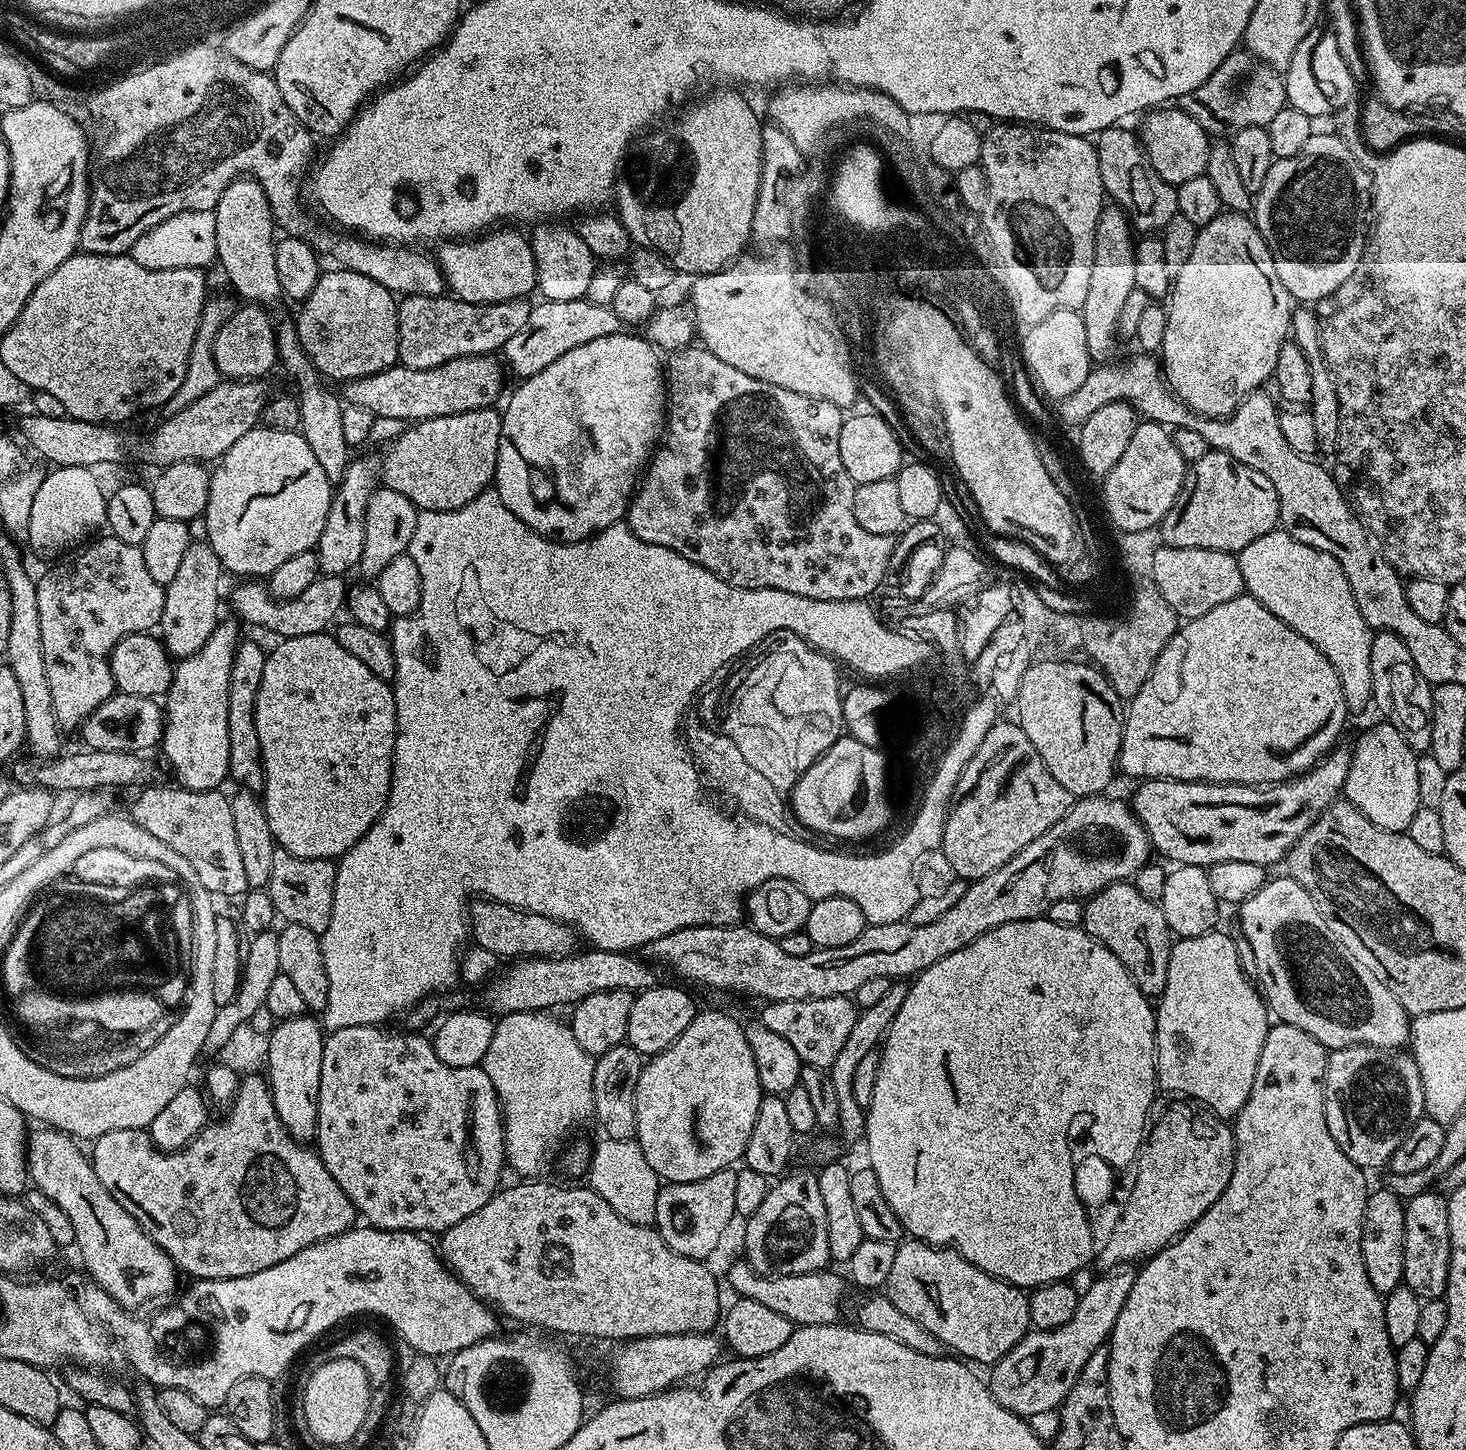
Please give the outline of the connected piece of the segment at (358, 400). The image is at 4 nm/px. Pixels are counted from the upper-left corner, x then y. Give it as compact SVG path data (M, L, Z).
M492 354L463 356L430 370L414 370L397 363L378 374L347 381L343 385L342 396L354 406L366 406L366 410L370 410L381 421L419 422L493 407L504 388L504 376L505 365Z

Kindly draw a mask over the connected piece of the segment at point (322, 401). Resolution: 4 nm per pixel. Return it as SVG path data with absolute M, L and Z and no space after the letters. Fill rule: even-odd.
M295 319L279 321L276 324L276 359L279 367L285 368L292 375L294 383L300 387L298 399L300 402L300 426L299 433L306 438L306 446L314 450L314 458L318 458L322 470L326 470L326 478L333 486L340 483L346 474L346 466L354 458L353 449L346 442L346 434L342 431L342 414L344 404L341 397L336 396L327 388L316 367L310 362L302 342L298 338Z

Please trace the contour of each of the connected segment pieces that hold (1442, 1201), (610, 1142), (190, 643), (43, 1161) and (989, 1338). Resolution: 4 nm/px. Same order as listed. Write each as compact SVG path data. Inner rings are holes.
M1433 1190L1410 1197L1404 1205L1406 1242L1404 1243L1403 1287L1414 1290L1421 1301L1439 1300L1450 1274L1450 1214L1448 1201Z
M603 1137L589 1155L586 1173L587 1185L598 1193L626 1222L651 1225L656 1219L656 1203L661 1190L659 1176L642 1154L635 1139L610 1139Z
M194 540L186 548L177 575L165 585L163 616L158 628L169 655L183 658L196 653L220 621L220 586L224 578L221 560L206 540Z
M47 1126L37 1129L37 1132L33 1131L28 1138L28 1178L31 1187L37 1188L43 1196L62 1206L62 1210L66 1210L76 1235L75 1251L80 1251L80 1256L84 1259L84 1268L92 1275L89 1276L91 1283L106 1290L106 1294L110 1294L114 1302L129 1310L137 1310L136 1308L142 1307L143 1304L148 1304L151 1300L160 1300L163 1296L171 1297L177 1291L176 1264L145 1234L136 1219L126 1214L126 1210L122 1210L118 1202L114 1202L110 1190L106 1190L102 1182L98 1182L98 1174L94 1174L91 1159L86 1155L85 1149L83 1152L79 1148L81 1145L64 1132L57 1132L56 1129Z
M908 1238L897 1247L886 1295L894 1302L894 1306L898 1306L898 1310L902 1310L902 1314L926 1326L926 1330L930 1330L930 1334L934 1334L934 1338L938 1338L945 1349L953 1348L957 1357L968 1362L977 1360L985 1366L997 1364L1030 1331L1030 1306L1025 1289L1016 1288L978 1270L978 1266L966 1262L960 1252L925 1244L923 1240Z

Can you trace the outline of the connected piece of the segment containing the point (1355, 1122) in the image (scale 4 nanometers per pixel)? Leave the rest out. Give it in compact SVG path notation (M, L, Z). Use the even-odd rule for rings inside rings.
M1359 1044L1333 1048L1324 1075L1326 1126L1359 1168L1384 1168L1406 1134L1425 1115L1422 1076L1411 1051Z

